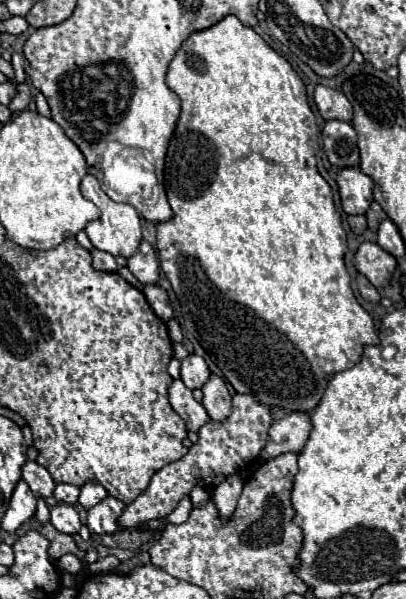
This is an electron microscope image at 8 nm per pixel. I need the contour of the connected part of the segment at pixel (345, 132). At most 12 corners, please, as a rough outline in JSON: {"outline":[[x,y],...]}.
{"outline":[[331,119],[323,127],[323,149],[337,167],[359,165],[351,123]]}

